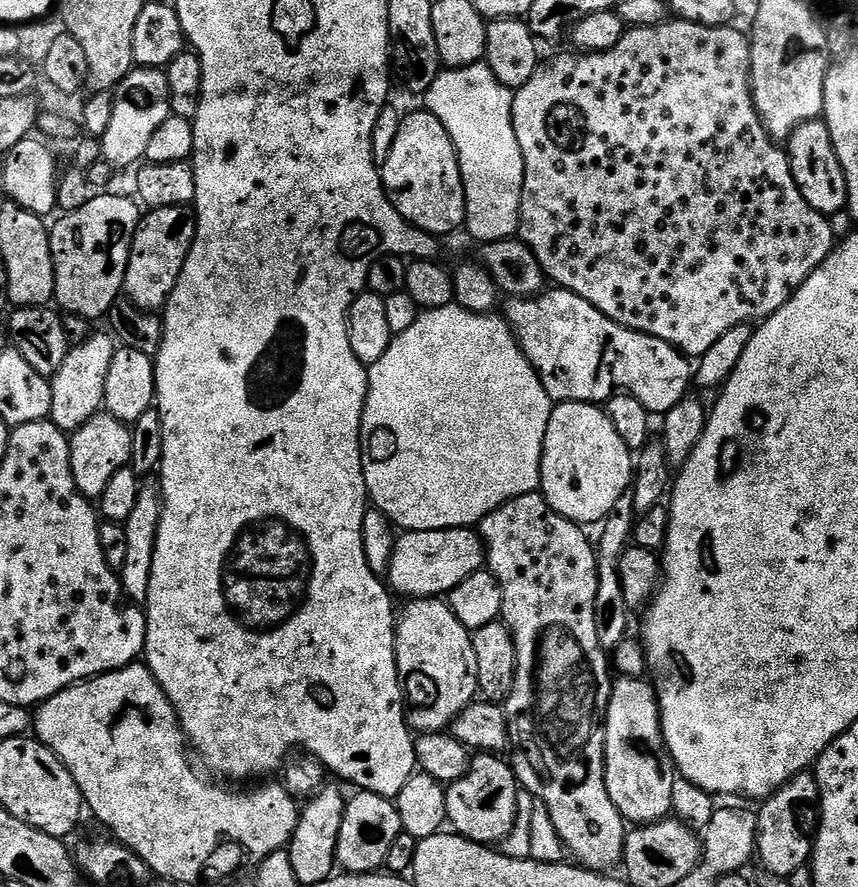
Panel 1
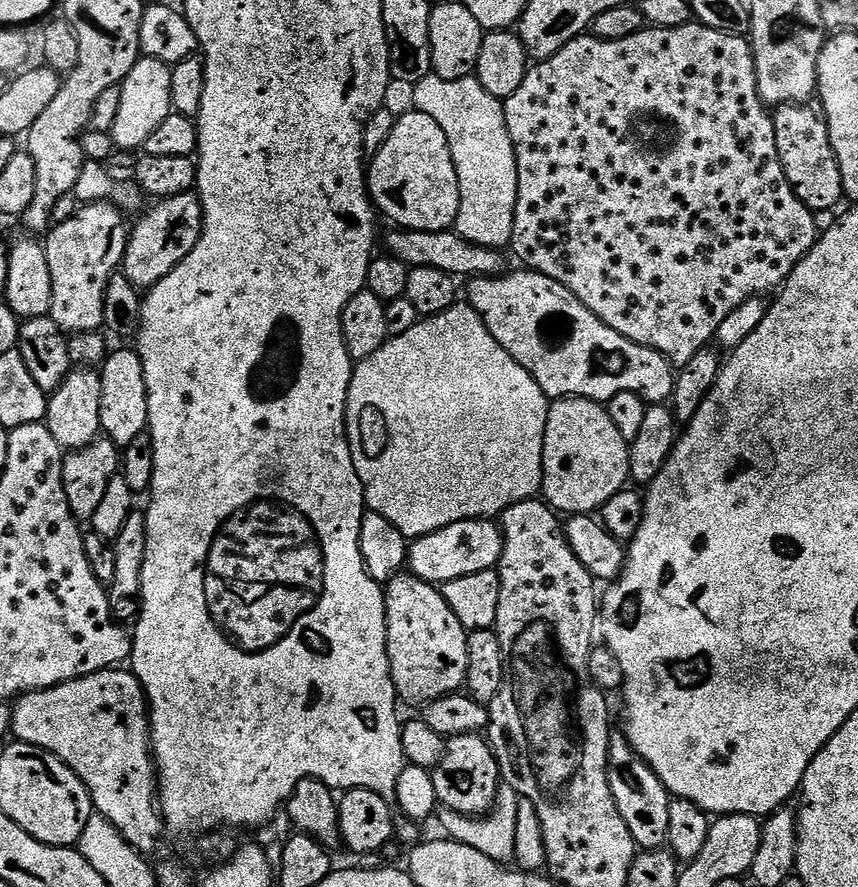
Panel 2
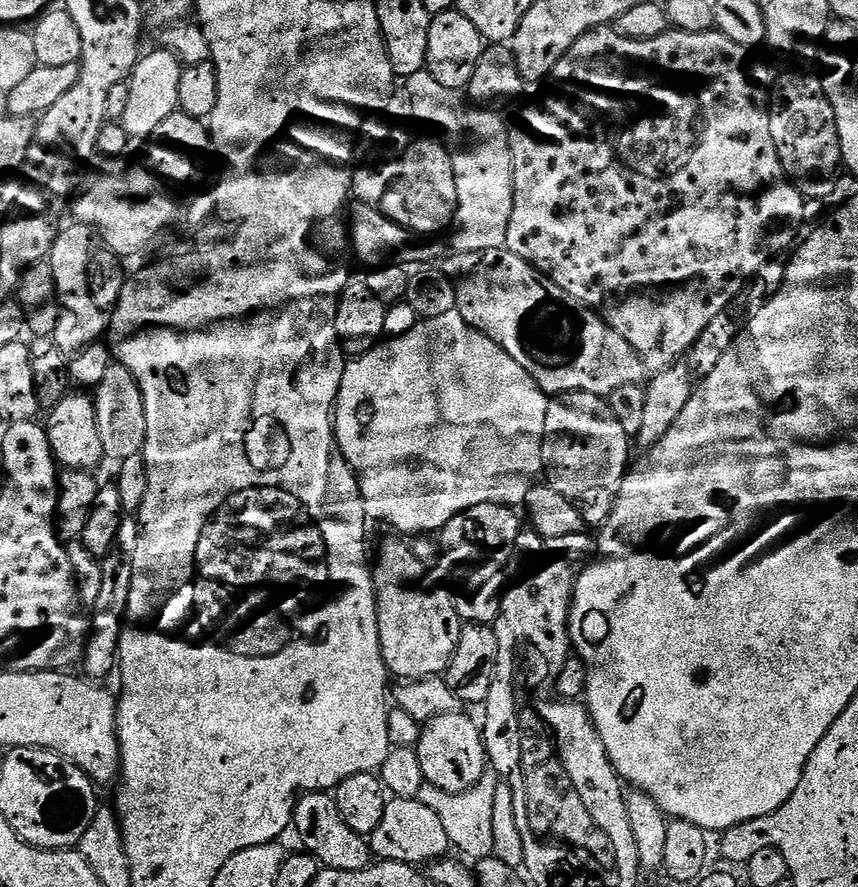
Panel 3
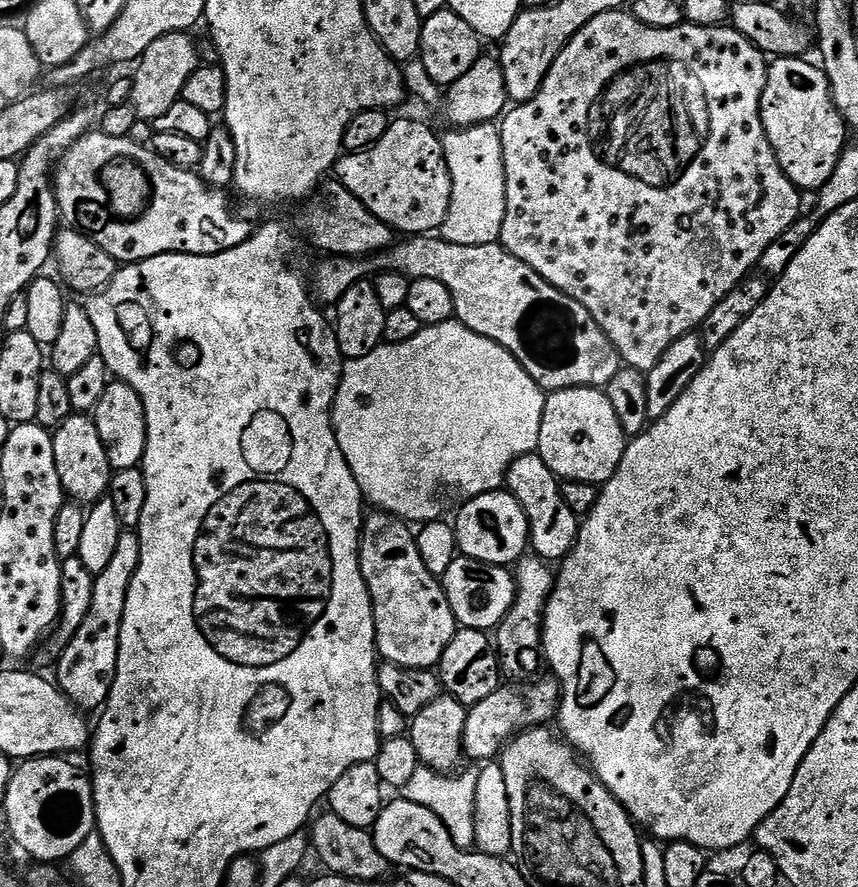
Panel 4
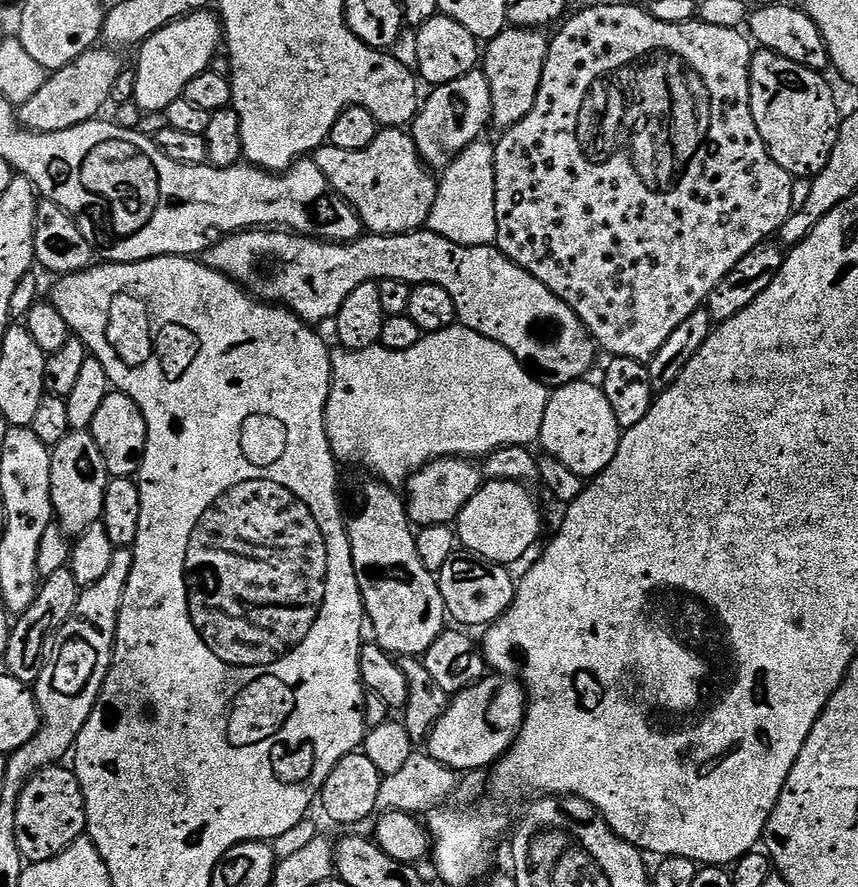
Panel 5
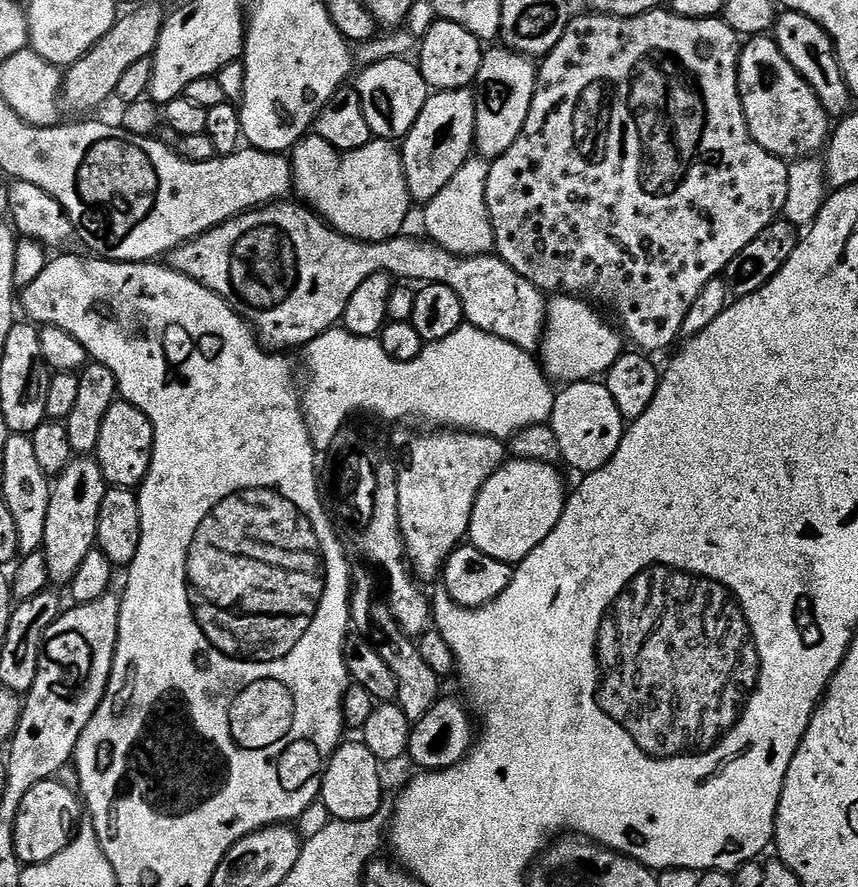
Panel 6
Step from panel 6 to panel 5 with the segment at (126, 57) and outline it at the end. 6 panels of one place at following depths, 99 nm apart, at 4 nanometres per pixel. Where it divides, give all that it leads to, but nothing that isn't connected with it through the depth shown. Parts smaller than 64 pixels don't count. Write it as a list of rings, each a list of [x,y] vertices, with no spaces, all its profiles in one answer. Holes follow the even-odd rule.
[[[97,46],[91,52],[82,54],[64,68],[60,68],[57,72],[51,73],[45,79],[42,90],[38,90],[38,94],[34,94],[34,98],[30,98],[25,104],[19,105],[18,119],[29,132],[57,132],[58,130],[70,130],[70,126],[78,126],[87,120],[97,119],[101,115],[100,112],[112,99],[112,91],[114,90],[114,82],[118,82],[120,73],[125,71],[126,64],[120,61],[121,53],[113,50],[108,46]]]

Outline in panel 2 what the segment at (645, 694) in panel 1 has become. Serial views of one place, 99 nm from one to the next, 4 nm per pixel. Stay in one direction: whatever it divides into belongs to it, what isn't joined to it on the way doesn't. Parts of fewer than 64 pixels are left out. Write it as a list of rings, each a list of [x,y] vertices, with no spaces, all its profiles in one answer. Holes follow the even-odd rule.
[[[620,732],[613,733],[608,748],[608,781],[615,805],[626,822],[637,847],[643,851],[661,848],[667,843],[670,824],[669,802],[672,799],[664,784],[653,772],[653,768],[632,748],[627,737]]]

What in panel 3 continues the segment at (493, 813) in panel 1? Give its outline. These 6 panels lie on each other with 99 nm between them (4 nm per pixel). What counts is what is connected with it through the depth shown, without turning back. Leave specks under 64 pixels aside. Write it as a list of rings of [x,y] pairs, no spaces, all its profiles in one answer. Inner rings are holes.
[[[457,710],[450,716],[440,716],[437,720],[429,720],[427,724],[423,725],[420,730],[420,740],[415,746],[416,753],[418,754],[418,762],[422,762],[422,774],[424,775],[425,781],[427,783],[438,786],[438,790],[446,790],[450,794],[462,794],[463,792],[469,792],[470,789],[480,783],[482,777],[484,777],[485,772],[489,771],[490,765],[488,762],[488,752],[484,749],[484,734],[479,723],[476,724],[468,716],[463,716],[463,711]]]

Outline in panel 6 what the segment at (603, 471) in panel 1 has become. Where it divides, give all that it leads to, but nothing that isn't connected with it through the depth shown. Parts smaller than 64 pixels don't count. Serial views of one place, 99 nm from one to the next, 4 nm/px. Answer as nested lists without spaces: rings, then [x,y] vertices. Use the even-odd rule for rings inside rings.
[[[583,380],[561,387],[555,397],[550,425],[557,438],[561,461],[577,468],[580,474],[606,466],[614,458],[626,427],[622,414],[618,414],[618,406],[614,406],[614,398],[610,398],[607,383]]]

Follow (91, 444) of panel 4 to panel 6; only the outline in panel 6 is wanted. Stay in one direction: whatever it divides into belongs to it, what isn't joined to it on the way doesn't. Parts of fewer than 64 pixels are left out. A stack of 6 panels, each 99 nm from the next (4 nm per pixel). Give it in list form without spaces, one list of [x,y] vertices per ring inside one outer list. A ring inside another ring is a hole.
[[[74,458],[60,475],[51,481],[50,510],[46,510],[46,534],[42,551],[48,567],[48,578],[53,585],[71,585],[82,558],[97,547],[98,510],[102,510],[102,498],[106,498],[109,483],[95,459]]]

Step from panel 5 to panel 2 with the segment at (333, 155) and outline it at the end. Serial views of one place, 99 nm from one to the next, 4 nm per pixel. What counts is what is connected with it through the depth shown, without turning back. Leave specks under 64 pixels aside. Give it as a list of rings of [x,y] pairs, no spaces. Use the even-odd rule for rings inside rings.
[[[408,110],[405,116],[397,115],[394,130],[390,130],[390,138],[382,146],[382,150],[378,150],[376,155],[371,157],[367,165],[366,179],[373,205],[383,215],[385,212],[393,220],[393,225],[427,232],[447,232],[455,225],[460,205],[458,170],[450,154],[450,142],[446,142],[442,126],[438,126],[438,122],[430,118],[430,114]]]

